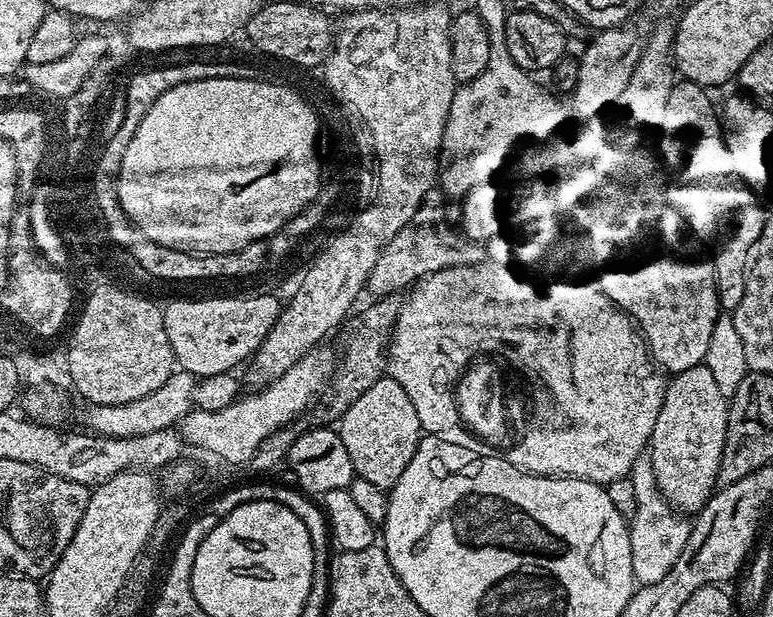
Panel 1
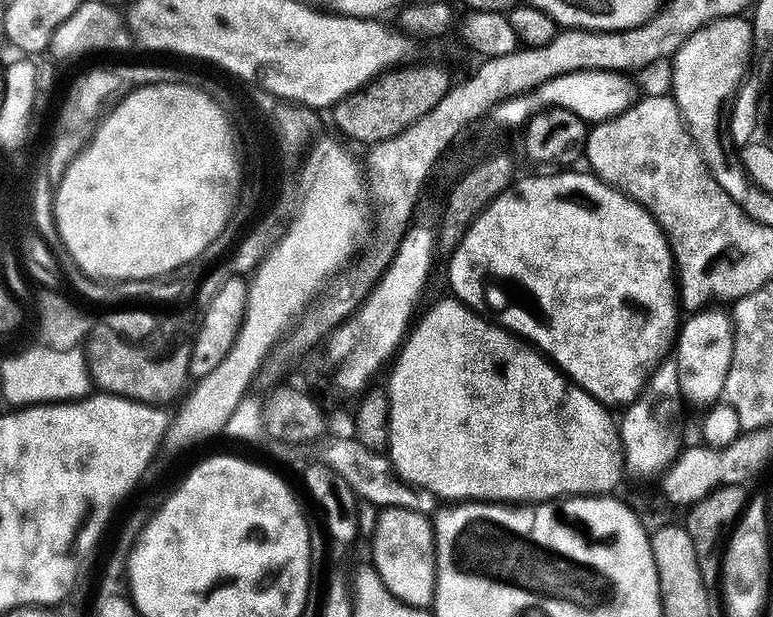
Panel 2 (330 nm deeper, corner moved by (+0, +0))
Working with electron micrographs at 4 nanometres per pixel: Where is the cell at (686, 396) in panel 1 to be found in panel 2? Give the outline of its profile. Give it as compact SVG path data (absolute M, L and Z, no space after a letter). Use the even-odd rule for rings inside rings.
M701 310L683 321L674 345L674 363L681 397L692 404L711 406L723 397L726 374L734 354L732 318L727 311Z

